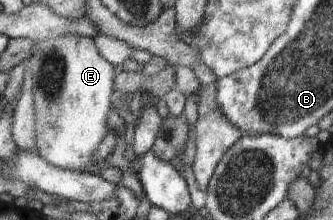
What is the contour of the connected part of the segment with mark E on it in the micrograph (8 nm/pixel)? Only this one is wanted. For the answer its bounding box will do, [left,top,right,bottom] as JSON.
[28,34,116,173]

